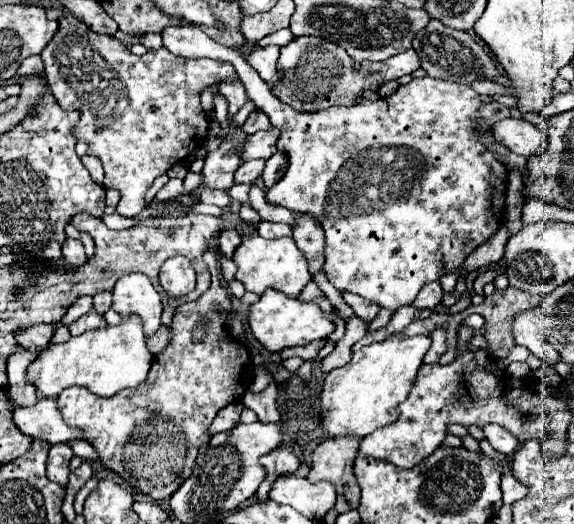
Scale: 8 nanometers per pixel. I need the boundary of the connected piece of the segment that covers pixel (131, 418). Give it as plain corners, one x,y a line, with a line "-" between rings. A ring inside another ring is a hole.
206,250
204,262
212,274
212,286
198,300
176,308
172,340
164,352
154,356
144,384
124,388
110,398
100,398
82,386
66,388
58,396
64,422
84,430
88,442
98,450
100,462
154,500
164,500
176,492
192,470
198,448
210,440
208,426
218,410
238,402
252,380
248,348
234,340
224,326
232,300
220,282
218,258
-
200,316
212,318
212,324
204,342
192,342
192,328

